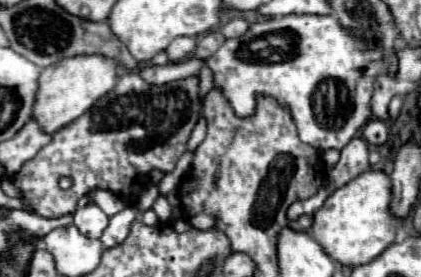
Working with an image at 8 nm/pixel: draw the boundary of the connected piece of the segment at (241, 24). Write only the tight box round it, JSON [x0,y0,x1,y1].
[222,19,250,39]

